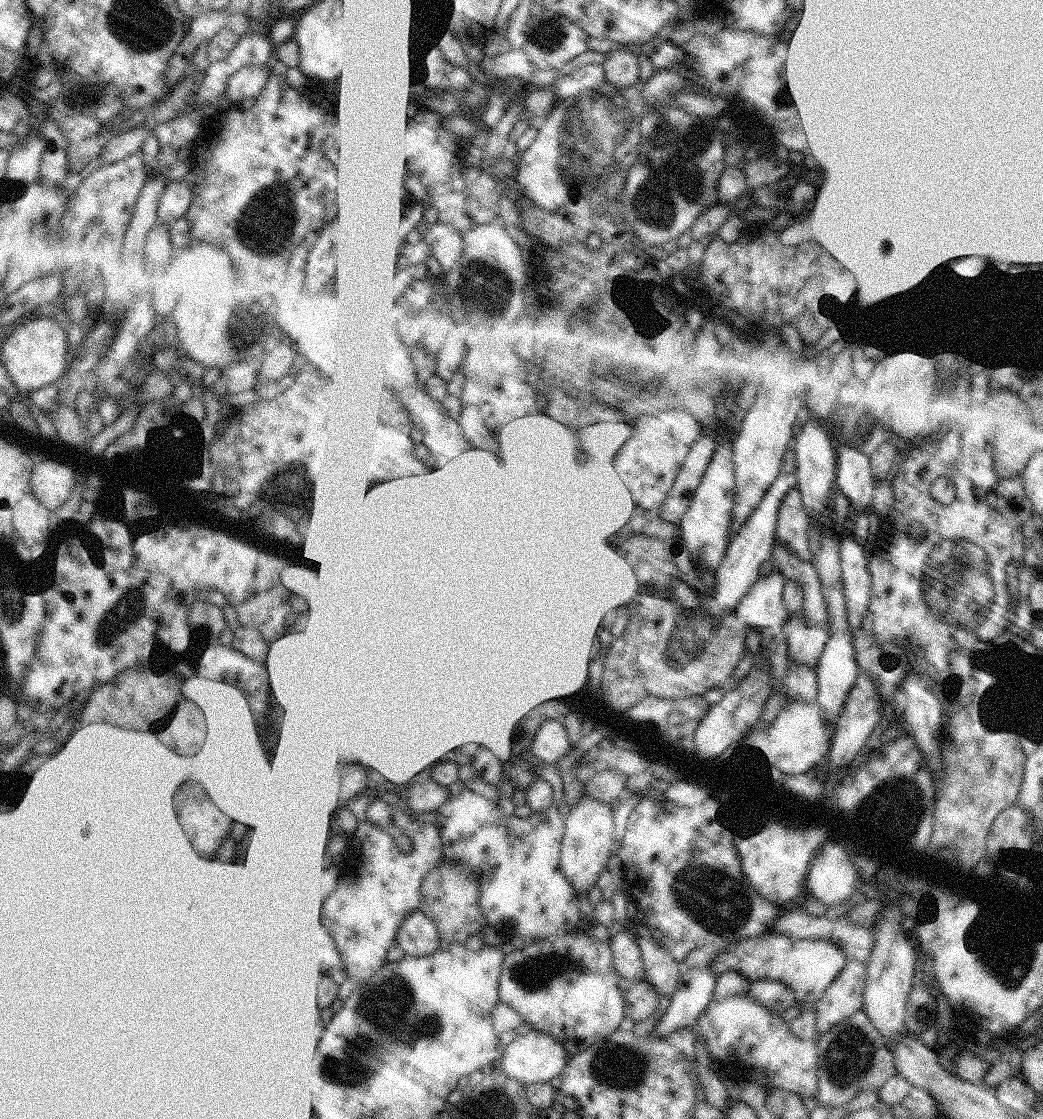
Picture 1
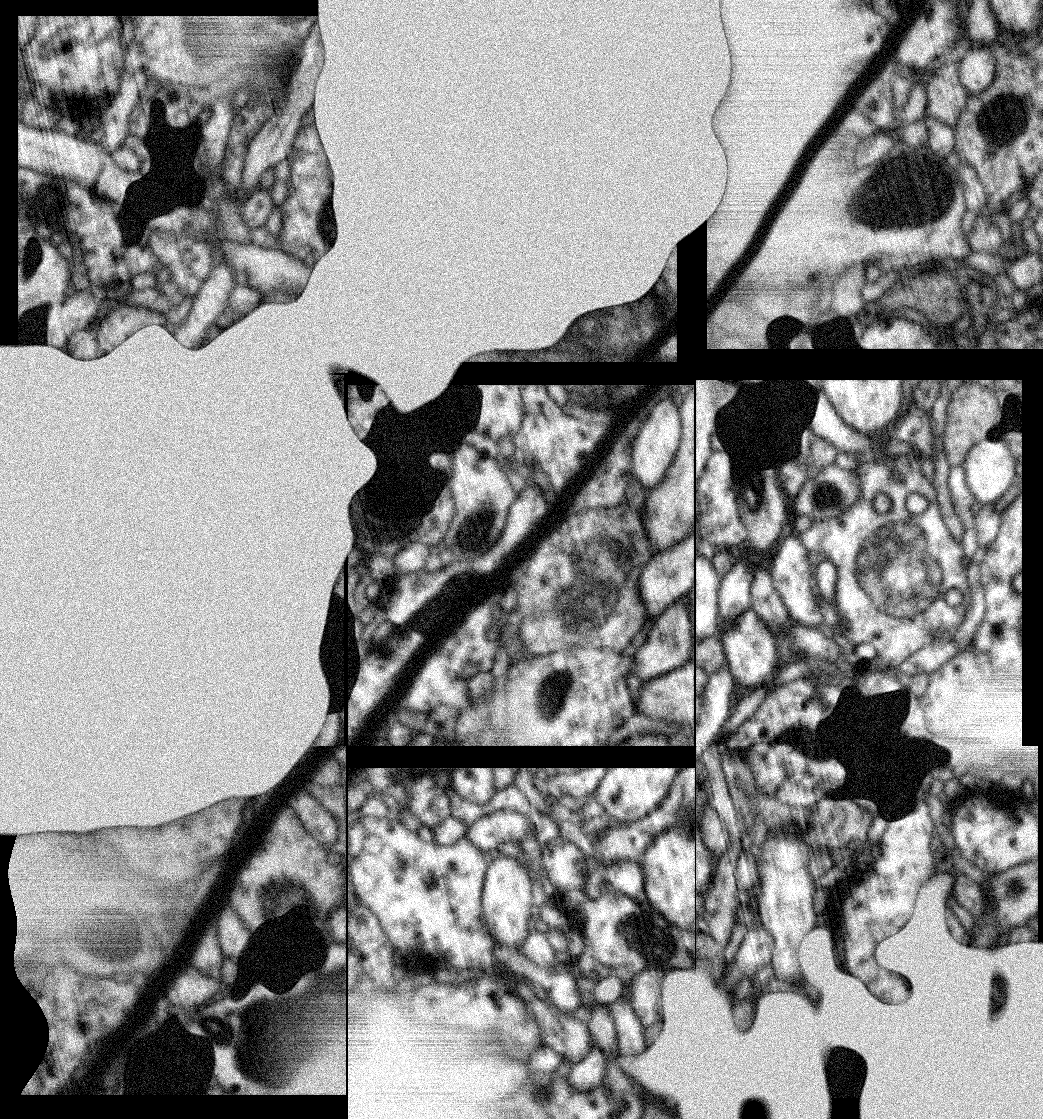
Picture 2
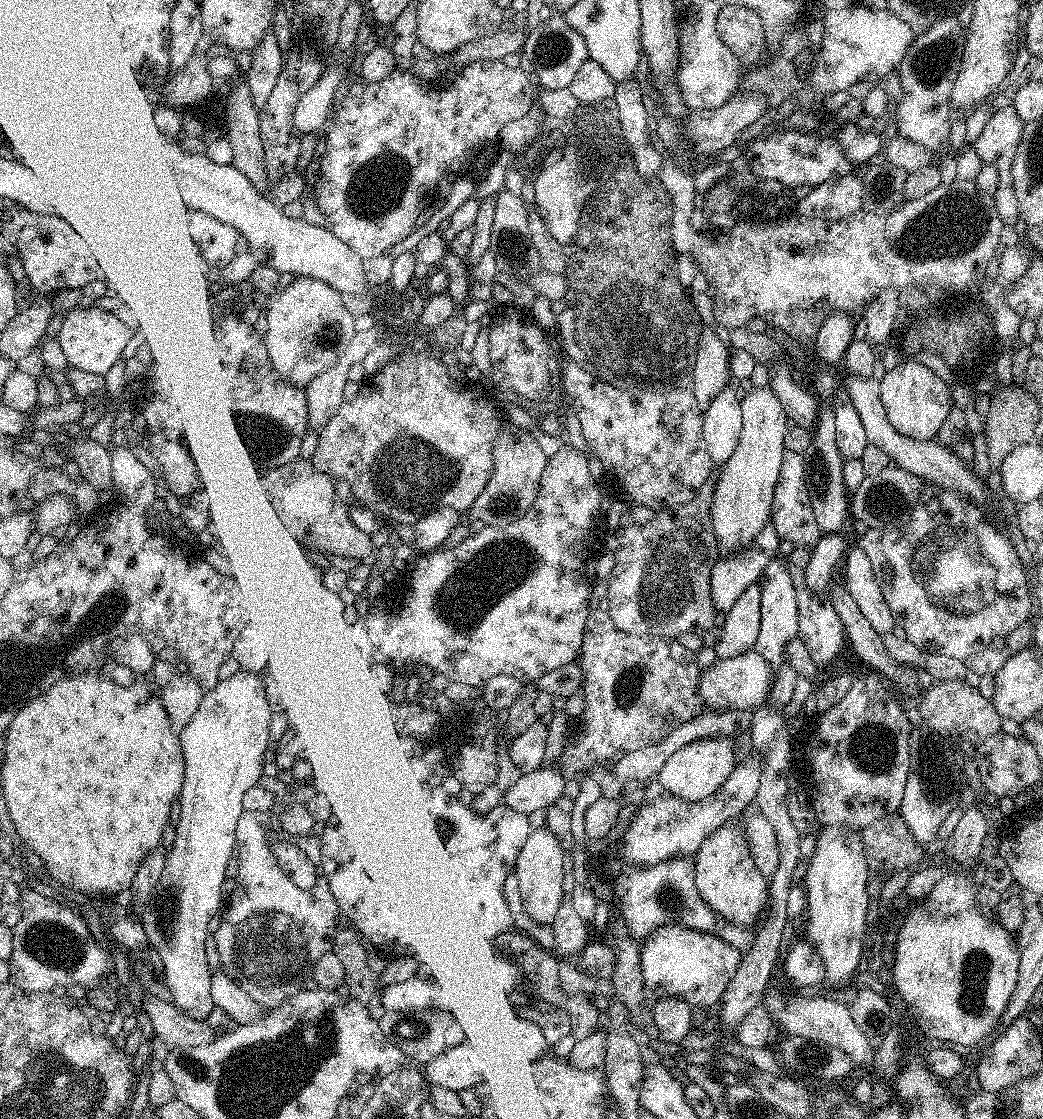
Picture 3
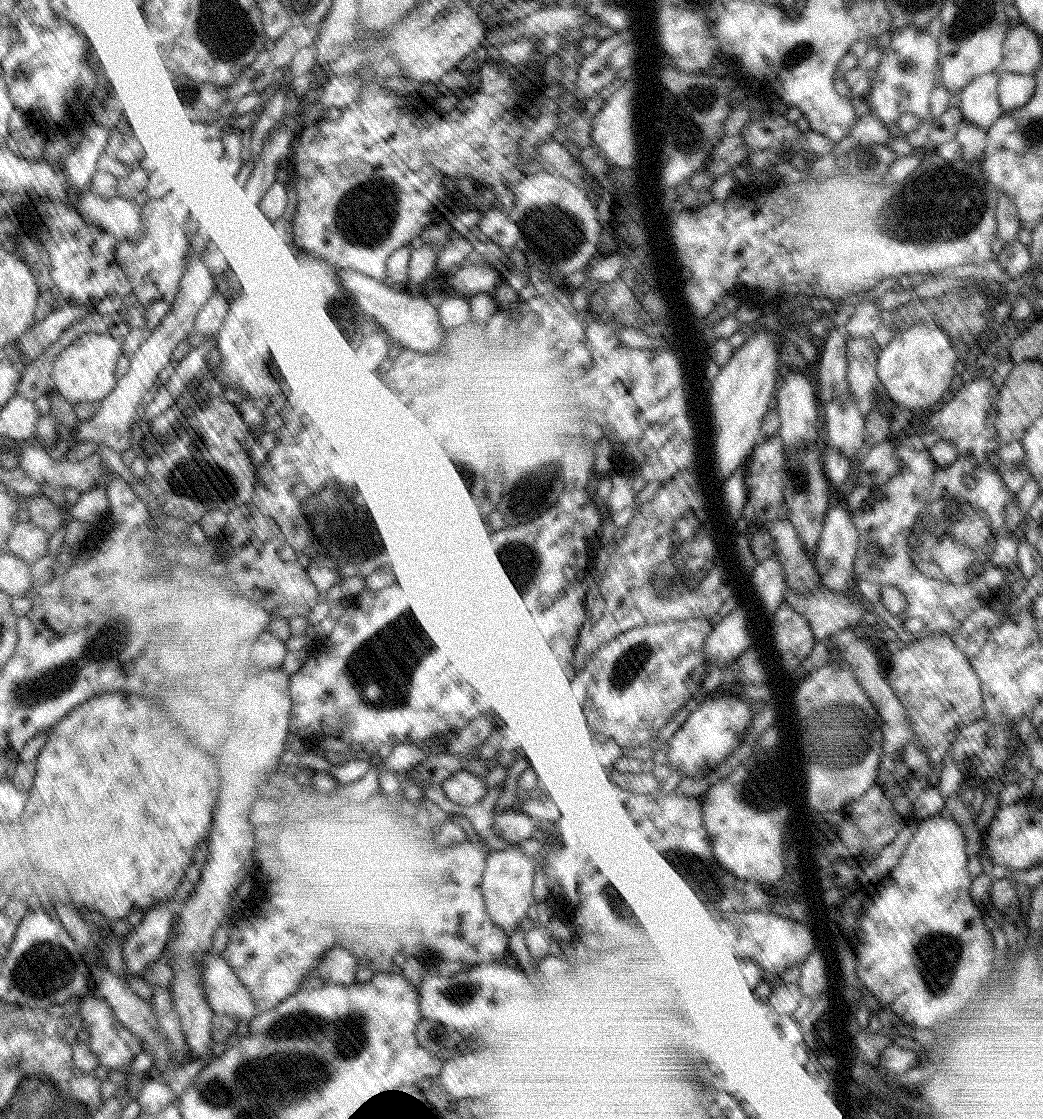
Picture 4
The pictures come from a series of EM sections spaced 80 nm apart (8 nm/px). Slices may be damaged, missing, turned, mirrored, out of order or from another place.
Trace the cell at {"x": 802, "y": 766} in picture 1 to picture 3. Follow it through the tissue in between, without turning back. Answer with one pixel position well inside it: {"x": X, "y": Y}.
{"x": 743, "y": 683}

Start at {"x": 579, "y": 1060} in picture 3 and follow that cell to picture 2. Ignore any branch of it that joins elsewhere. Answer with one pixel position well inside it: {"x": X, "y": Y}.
{"x": 586, "y": 1077}

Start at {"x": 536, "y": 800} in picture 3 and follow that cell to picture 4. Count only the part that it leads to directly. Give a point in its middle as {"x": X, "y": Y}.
{"x": 516, "y": 827}

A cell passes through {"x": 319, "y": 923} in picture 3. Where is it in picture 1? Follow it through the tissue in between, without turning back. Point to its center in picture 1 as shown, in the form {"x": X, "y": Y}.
{"x": 380, "y": 885}

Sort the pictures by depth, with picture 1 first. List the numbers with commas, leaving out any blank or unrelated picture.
1, 4, 2, 3

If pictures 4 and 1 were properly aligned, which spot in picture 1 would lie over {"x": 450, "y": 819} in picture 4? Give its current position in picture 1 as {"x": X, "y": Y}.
{"x": 538, "y": 780}

